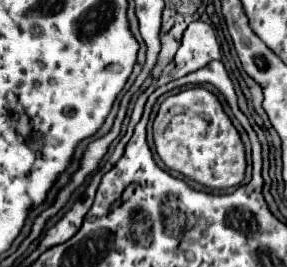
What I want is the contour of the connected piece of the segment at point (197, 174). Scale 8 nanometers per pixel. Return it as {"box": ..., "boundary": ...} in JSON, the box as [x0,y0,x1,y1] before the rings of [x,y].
{"box":[155,86,247,190],"boundary":[[[203,86],[177,92],[161,104],[155,120],[155,150],[167,168],[215,190],[225,190],[243,182],[247,170],[245,144],[213,92]]]}

